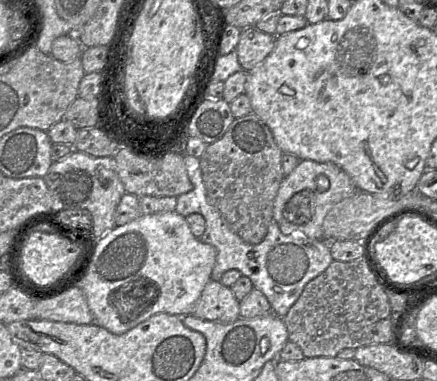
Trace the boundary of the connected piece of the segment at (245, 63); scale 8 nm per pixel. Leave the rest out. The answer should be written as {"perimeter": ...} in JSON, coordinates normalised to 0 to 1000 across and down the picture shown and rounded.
{"perimeter":[[[584,68],[554,76],[538,129],[554,184],[568,189],[595,168],[622,136],[629,100],[629,92],[600,84]]]}

